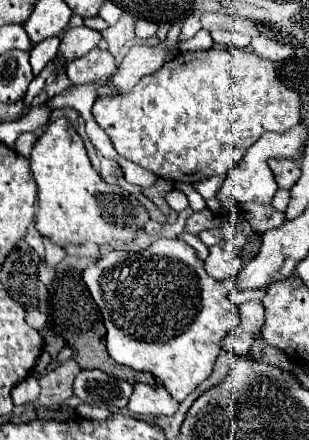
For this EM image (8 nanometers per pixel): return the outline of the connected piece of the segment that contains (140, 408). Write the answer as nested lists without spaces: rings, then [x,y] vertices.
[[[138,382],[128,402],[128,410],[138,416],[172,416],[178,410],[178,402],[166,388],[156,388]]]

